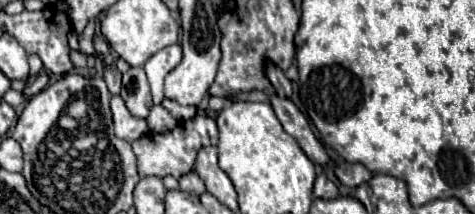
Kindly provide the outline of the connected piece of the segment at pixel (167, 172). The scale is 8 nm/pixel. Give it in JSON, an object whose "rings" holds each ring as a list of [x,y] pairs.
{"rings":[[[199,110],[197,116],[190,119],[189,122],[179,122],[177,128],[165,132],[165,134],[145,134],[139,140],[135,140],[133,152],[137,157],[137,168],[139,176],[183,176],[193,170],[195,156],[201,146],[217,145],[218,128],[215,118],[208,116],[205,111]]]}

